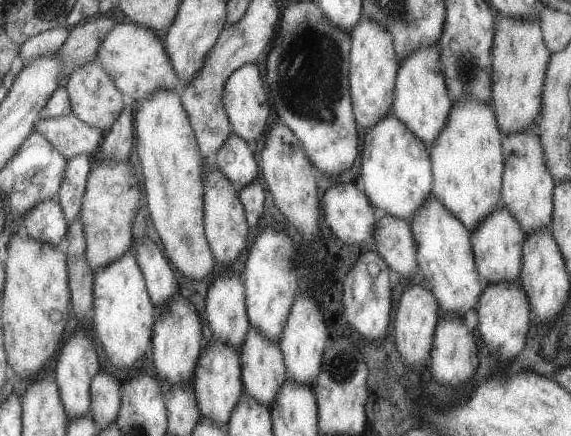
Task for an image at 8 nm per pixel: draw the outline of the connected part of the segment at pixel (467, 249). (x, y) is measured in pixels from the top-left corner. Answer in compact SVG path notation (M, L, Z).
M434 194L425 198L409 221L417 248L417 263L437 298L442 314L466 314L479 304L482 286L471 243L471 232Z

